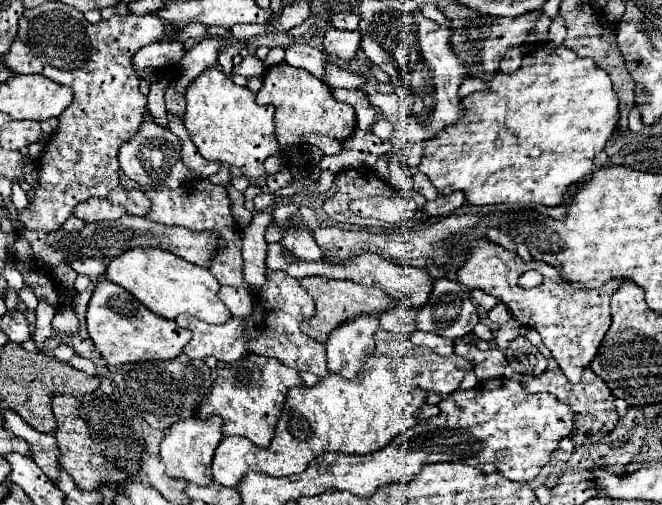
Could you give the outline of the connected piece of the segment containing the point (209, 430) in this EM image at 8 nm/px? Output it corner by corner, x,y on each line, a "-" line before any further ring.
212,415
204,421
198,417
188,417
188,419
174,423
160,443
160,459
164,461
168,475
184,479
184,481
192,481
196,485
212,483
210,463
214,457
214,449
222,441
220,429
222,429
222,419
218,415

